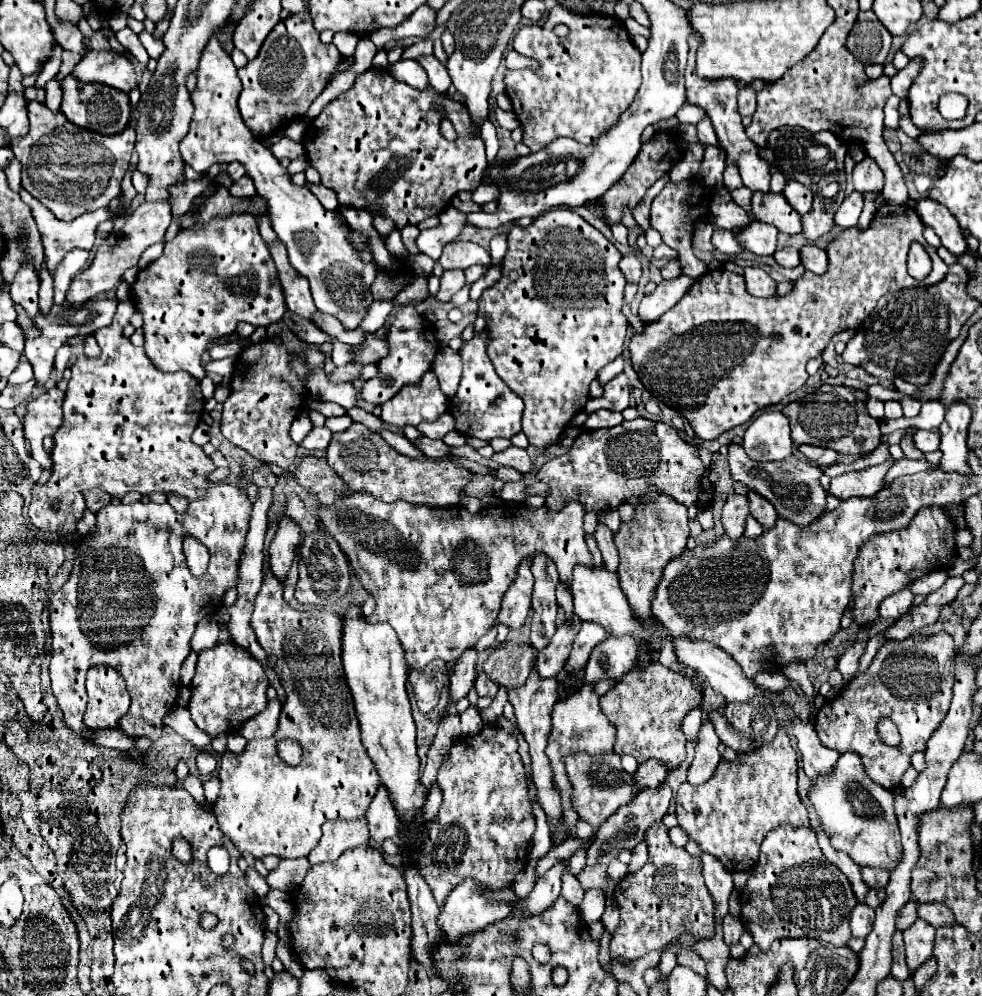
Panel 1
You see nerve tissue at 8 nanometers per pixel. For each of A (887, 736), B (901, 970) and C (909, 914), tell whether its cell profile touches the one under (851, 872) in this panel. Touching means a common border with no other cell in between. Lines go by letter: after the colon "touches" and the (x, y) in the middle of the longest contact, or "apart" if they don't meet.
A: apart
B: apart
C: apart

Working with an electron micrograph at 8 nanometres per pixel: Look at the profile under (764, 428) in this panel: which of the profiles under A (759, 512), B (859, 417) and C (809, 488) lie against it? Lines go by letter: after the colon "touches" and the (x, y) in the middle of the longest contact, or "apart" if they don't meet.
A: apart
B: touches (789, 426)
C: touches (762, 461)

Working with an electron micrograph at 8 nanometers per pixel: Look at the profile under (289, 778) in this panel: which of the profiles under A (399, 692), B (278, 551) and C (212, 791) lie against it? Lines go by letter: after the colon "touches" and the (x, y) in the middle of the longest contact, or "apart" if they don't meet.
A: touches (354, 704)
B: touches (274, 575)
C: touches (220, 786)

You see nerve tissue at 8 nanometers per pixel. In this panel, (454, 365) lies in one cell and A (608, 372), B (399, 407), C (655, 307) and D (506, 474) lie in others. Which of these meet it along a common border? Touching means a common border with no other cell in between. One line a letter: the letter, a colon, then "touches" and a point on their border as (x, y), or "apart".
A: apart
B: touches (439, 385)
C: apart
D: apart

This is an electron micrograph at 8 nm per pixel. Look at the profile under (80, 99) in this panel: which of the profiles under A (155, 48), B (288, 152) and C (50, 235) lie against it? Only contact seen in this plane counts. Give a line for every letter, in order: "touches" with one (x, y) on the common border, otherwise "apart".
A: apart
B: apart
C: apart

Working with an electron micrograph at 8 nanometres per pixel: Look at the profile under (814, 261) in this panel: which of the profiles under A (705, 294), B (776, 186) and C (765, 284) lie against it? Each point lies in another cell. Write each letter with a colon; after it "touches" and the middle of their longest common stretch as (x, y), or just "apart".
A: touches (826, 266)
B: apart
C: apart

